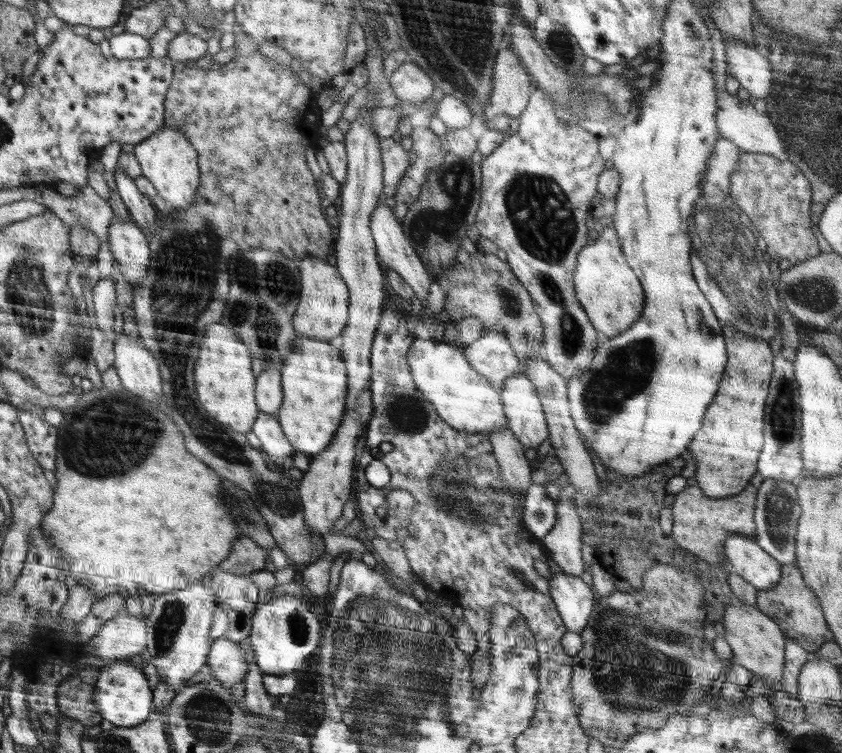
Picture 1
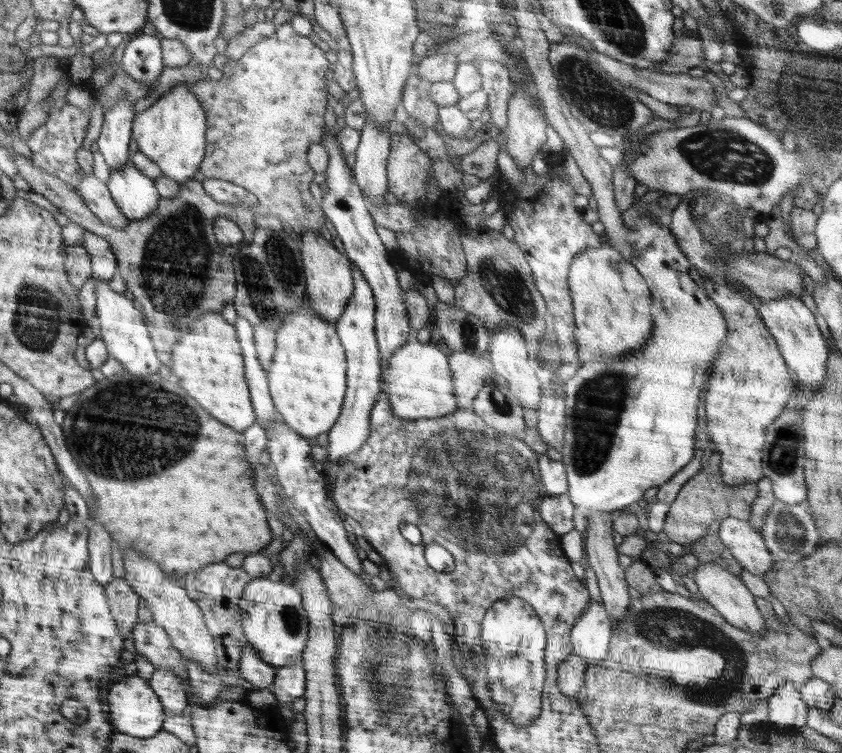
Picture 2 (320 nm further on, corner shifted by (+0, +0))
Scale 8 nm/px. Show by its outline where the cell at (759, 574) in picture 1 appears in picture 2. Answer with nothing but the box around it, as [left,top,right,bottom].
[717,518,774,577]

